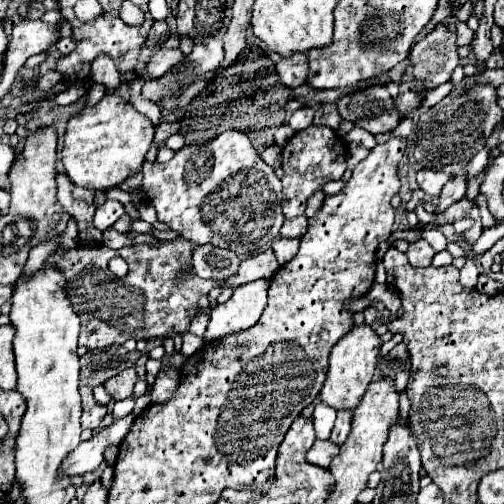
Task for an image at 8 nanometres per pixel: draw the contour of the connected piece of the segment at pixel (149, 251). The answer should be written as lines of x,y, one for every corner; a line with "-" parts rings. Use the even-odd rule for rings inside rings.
179,236
169,242
133,244
121,250
109,250
105,246
93,246
93,248
77,246
67,252
57,252
53,256
53,262
61,266
61,270
65,270
65,276
69,278
67,294
81,318
79,346
93,350
93,348
123,344
127,338
141,340
141,338
165,338
171,332
183,334
191,324
189,310
197,304
201,296
207,296
213,288
223,288
223,286
237,288
259,278
269,280
279,270
279,262
273,250
269,248
257,256
243,260
239,264
237,274
233,274
227,280
217,282
217,280
189,278
179,286
177,272
189,264
191,250
193,250
191,242
-
113,256
121,256
129,264
129,274
125,278
115,278
109,272
107,260
111,260
-
137,328
141,334
137,334

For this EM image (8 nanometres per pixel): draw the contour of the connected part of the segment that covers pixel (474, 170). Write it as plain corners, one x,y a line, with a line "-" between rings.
483,148
469,164
467,164
467,170
469,170
469,178
475,178
477,174
481,174
481,170
483,170
483,166
487,164
487,158
489,158
489,150
487,148

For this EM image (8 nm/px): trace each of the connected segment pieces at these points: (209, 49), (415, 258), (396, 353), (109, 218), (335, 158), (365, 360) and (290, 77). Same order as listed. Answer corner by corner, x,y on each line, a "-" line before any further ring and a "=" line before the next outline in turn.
213,40
209,44
195,44
193,52
169,74
165,74
161,80
149,80
143,86
143,96
151,102
155,102
159,106
159,102
165,102
163,110
177,110
177,106
181,106
181,110
185,110
189,106
189,102
207,86
203,74
213,72
219,62
223,60
223,42
221,40
=
417,240
417,242
409,244
409,250
407,250
407,258
409,258
411,266
415,266
415,268
429,266
435,254
437,254
437,252
435,252
425,240
=
403,344
395,346
379,364
381,376
389,376
395,380
395,386
399,392
403,392
407,388
409,382
409,374
411,374
411,362
409,362
409,354
405,350
=
107,200
103,206
97,208
95,212
95,226
99,230
107,230
111,228
121,216
125,214
125,206
117,200
=
309,126
307,130
297,132
291,142
283,148
283,214
285,218
295,218
305,212
305,202
307,198
321,190
325,182
329,180
339,180
347,168
347,148
343,140
337,136
335,130
327,126
=
355,326
349,334
345,334
345,338
341,338
341,342
337,342
331,350
327,380
319,394
321,400
335,410
355,410
375,374
379,350
381,340
369,326
=
293,54
293,58
281,58
277,64
277,74
287,88
299,88
307,84
309,62
305,54

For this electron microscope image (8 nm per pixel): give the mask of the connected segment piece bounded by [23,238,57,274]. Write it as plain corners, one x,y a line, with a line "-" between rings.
53,238
53,240
49,240
49,242
37,244
37,246
29,252
29,260
27,260
27,264
25,264
23,274
33,274
35,270
39,270
39,268
43,266
43,262
47,260
47,256
51,254
51,250
55,250
55,246
57,246
55,238

